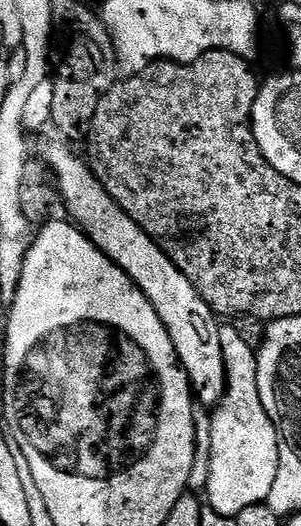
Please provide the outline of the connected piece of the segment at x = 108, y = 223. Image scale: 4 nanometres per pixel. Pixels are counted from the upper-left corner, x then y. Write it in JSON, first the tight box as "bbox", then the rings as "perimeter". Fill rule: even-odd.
{"bbox":[45,141,227,409],"perimeter":[[[58,141],[45,154],[45,162],[57,180],[62,206],[67,206],[76,227],[107,255],[141,289],[141,293],[153,305],[157,317],[165,325],[175,346],[179,364],[191,383],[194,398],[208,409],[218,407],[227,394],[227,370],[219,340],[220,324],[211,306],[193,289],[193,285],[177,269],[166,250],[139,226],[109,197],[99,178],[91,171],[86,158],[78,159],[68,144]]]}

